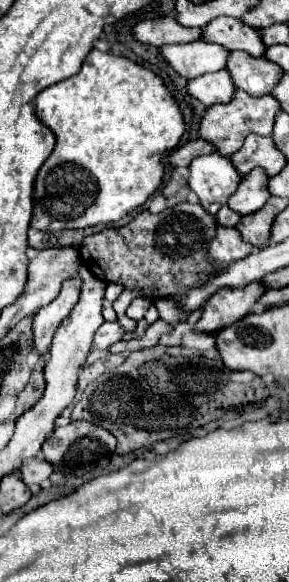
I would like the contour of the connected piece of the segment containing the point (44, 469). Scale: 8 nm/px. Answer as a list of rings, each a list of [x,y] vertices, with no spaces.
[[[26,459],[20,467],[20,477],[26,485],[40,485],[44,481],[50,479],[52,475],[52,465],[48,461],[40,461],[40,459]]]

